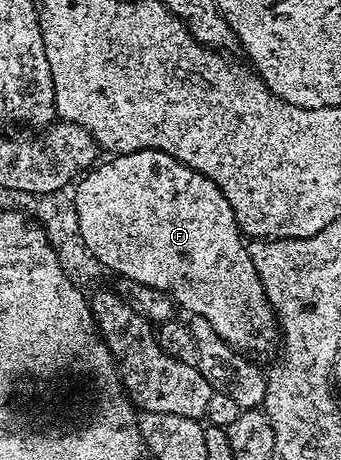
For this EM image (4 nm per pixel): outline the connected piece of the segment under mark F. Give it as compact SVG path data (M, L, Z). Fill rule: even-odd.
M138 150L128 154L117 154L107 161L111 162L100 161L94 168L88 169L78 179L79 187L76 189L74 187L73 190L73 209L77 214L77 222L80 224L81 237L85 240L85 246L92 256L101 262L104 271L112 270L113 273L120 274L118 276L120 279L137 284L149 284L149 288L157 288L161 292L170 294L182 309L183 306L187 309L188 315L196 314L209 320L209 324L213 324L213 332L217 332L221 340L228 342L240 354L259 359L273 353L274 350L278 351L281 346L281 327L275 307L267 298L267 289L259 279L257 268L253 268L253 260L247 251L247 242L239 228L239 219L235 217L231 202L225 200L221 188L217 188L217 184L213 184L213 180L209 180L201 172L189 168L181 160L160 150Z

